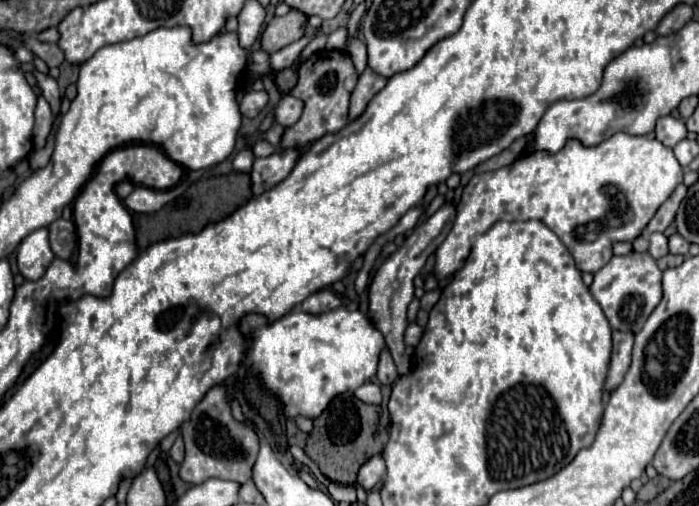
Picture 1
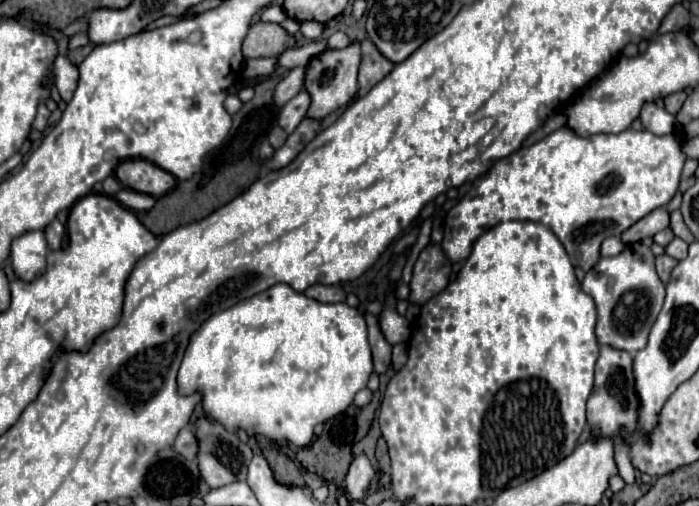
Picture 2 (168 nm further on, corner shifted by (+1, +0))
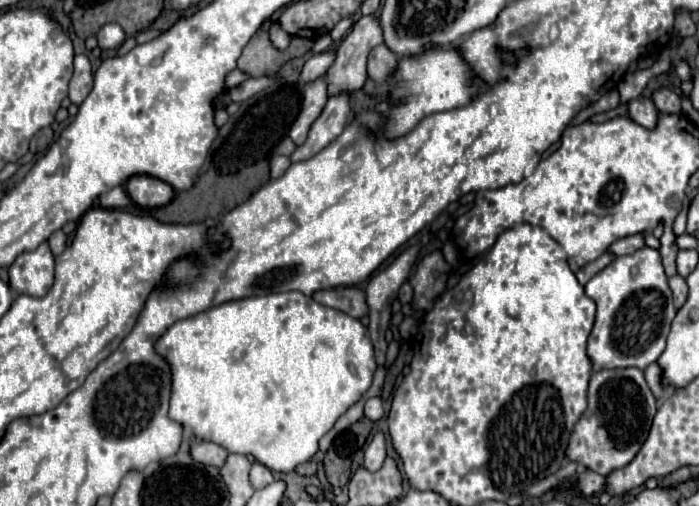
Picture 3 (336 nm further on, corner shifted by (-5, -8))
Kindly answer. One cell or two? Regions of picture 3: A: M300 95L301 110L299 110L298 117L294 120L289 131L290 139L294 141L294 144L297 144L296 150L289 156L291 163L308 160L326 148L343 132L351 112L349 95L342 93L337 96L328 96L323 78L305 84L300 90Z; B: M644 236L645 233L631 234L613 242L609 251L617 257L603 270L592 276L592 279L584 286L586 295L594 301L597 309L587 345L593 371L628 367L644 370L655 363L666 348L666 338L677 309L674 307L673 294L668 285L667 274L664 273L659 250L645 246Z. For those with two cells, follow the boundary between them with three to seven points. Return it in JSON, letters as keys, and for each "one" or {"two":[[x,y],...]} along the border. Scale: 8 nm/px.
{"A":{"two":[[329,96],[321,112],[307,131],[305,139],[297,146]]},"B":{"two":[[644,247],[639,247],[633,252],[617,257]]}}

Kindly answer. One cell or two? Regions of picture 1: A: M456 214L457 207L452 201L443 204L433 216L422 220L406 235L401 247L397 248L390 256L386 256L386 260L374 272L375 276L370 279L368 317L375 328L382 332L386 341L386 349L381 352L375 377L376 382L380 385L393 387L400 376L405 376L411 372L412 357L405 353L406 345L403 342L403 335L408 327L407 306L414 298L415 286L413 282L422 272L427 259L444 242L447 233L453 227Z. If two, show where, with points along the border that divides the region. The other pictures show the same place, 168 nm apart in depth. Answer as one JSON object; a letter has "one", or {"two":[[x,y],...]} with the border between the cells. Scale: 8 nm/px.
{"A":{"two":[[387,348],[396,371],[400,375]]}}

